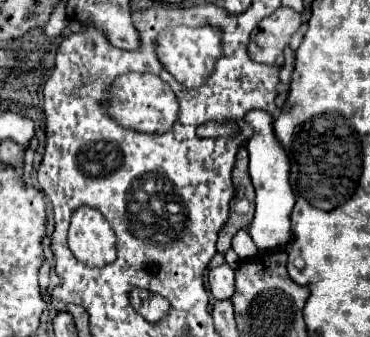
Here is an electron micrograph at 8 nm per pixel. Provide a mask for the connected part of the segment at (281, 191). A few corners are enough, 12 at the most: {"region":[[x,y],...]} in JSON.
{"region":[[251,110],[249,234],[261,252],[291,240],[295,196],[273,116]]}

